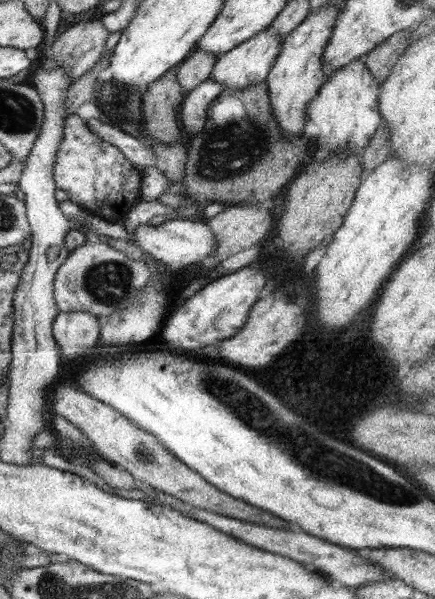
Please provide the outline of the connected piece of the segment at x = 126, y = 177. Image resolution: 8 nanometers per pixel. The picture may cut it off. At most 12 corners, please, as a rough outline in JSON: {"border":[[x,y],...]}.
{"border":[[77,114],[53,167],[68,199],[109,221],[140,200],[140,170]]}

